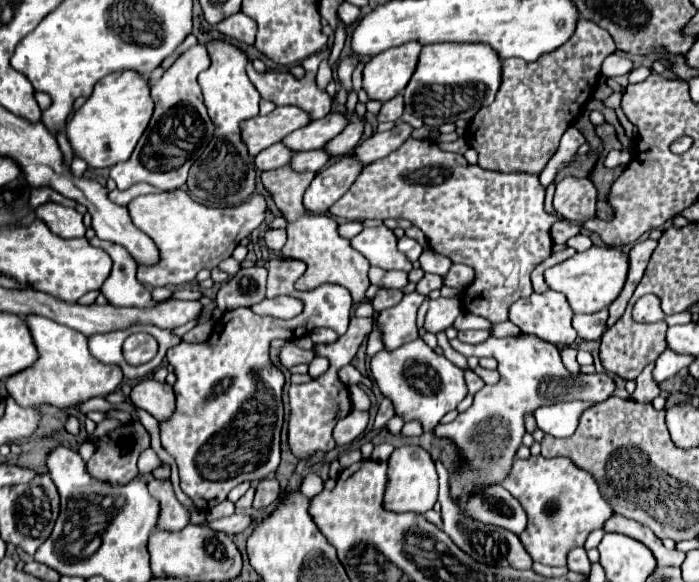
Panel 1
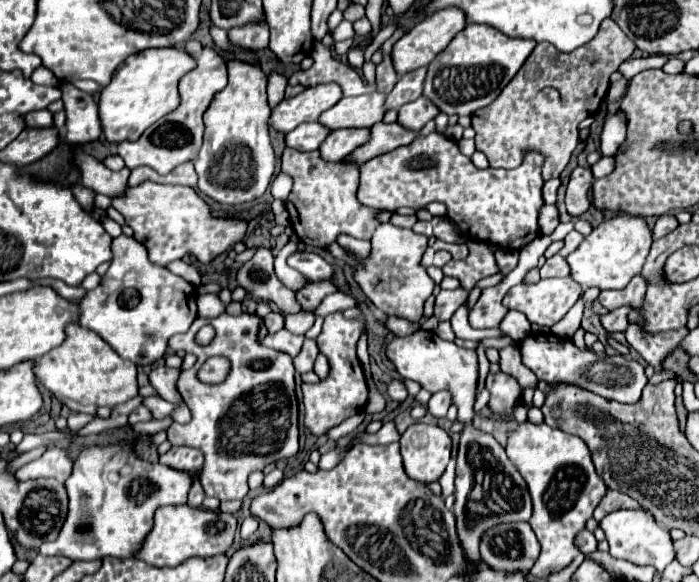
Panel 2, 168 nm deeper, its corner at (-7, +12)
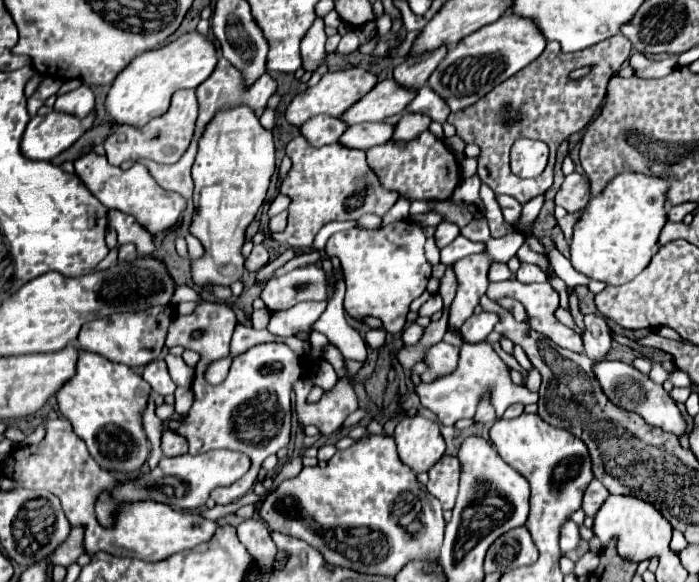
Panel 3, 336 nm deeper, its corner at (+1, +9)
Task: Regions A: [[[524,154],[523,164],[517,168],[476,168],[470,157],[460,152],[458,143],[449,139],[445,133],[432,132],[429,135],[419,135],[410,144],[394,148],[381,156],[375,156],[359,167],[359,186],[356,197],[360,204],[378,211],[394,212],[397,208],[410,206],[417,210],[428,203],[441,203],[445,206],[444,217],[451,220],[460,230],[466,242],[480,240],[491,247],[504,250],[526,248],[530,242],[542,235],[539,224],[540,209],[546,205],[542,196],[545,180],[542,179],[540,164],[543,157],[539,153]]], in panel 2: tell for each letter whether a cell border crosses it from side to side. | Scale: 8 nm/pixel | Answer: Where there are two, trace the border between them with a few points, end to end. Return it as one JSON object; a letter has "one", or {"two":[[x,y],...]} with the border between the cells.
{"A":"one"}

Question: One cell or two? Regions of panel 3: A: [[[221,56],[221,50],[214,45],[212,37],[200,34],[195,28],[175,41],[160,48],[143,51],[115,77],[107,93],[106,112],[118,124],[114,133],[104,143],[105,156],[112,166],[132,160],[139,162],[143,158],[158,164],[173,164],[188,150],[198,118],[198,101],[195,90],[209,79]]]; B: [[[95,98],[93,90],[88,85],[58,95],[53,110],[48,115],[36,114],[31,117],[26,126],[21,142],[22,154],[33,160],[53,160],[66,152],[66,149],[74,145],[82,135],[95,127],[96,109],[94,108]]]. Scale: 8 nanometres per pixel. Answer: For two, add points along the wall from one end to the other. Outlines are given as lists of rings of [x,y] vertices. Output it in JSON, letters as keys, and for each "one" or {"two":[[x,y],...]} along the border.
{"A":{"two":[[194,90],[179,89],[171,97],[167,109],[144,124],[118,124]]},"B":{"two":[[94,109],[84,117],[79,117],[69,112],[53,110]]}}

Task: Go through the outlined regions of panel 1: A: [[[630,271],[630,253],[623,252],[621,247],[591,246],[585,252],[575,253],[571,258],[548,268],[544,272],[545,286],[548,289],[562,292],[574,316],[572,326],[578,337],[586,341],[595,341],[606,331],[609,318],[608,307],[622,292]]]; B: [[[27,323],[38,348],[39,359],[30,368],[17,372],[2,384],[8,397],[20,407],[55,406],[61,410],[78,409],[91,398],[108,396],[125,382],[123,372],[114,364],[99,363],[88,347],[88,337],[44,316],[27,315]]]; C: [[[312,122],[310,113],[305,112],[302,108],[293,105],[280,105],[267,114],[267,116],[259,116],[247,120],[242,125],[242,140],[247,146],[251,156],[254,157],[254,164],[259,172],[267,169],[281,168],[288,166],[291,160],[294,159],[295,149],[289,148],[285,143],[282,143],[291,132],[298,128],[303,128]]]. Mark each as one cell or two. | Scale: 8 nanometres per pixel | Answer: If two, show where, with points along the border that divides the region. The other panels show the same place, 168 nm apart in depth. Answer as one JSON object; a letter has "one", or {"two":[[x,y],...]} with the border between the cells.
{"A":{"two":[[607,308],[592,312],[574,313]]},"B":"one","C":{"two":[[281,143],[277,142],[268,145],[254,157]]}}

